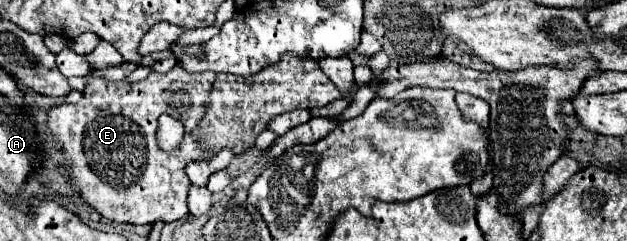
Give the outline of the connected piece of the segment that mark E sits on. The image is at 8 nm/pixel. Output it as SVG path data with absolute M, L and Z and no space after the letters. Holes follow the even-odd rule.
M177 64L171 72L151 72L137 84L127 84L125 80L111 82L97 76L87 78L89 84L79 104L61 104L49 110L49 130L61 142L65 158L71 160L71 182L81 190L83 200L89 202L101 216L125 224L155 224L157 220L173 222L187 216L187 192L191 182L185 174L185 166L191 160L213 158L213 154L205 154L205 146L193 142L191 132L205 114L203 100L211 92L215 72L191 74ZM163 112L181 120L185 128L185 138L175 152L163 152L157 144L157 122Z

